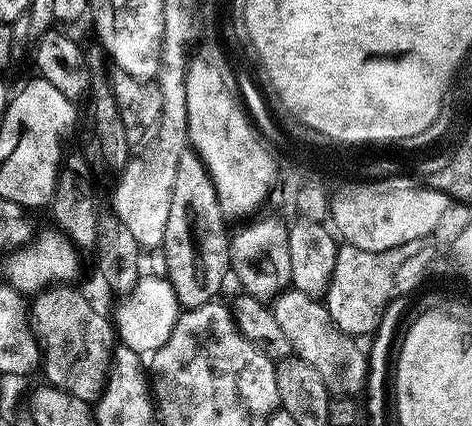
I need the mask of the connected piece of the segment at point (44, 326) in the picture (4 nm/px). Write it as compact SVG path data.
M51 286L38 293L35 301L29 304L29 323L31 331L41 349L41 372L47 375L46 383L52 388L71 392L77 398L94 401L104 390L108 369L111 366L113 343L113 324L107 320L75 289L75 286Z

